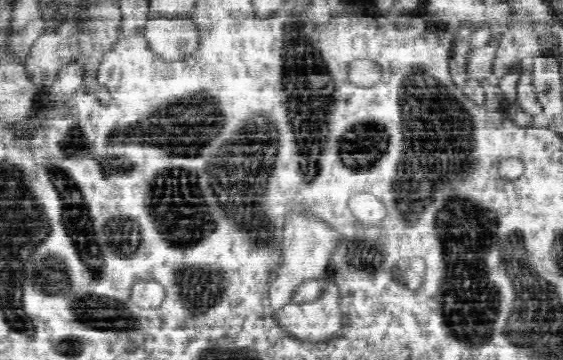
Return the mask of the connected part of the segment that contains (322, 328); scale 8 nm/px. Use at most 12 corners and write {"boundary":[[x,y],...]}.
{"boundary":[[328,275],[308,279],[273,318],[299,340],[325,342],[341,327]]}

